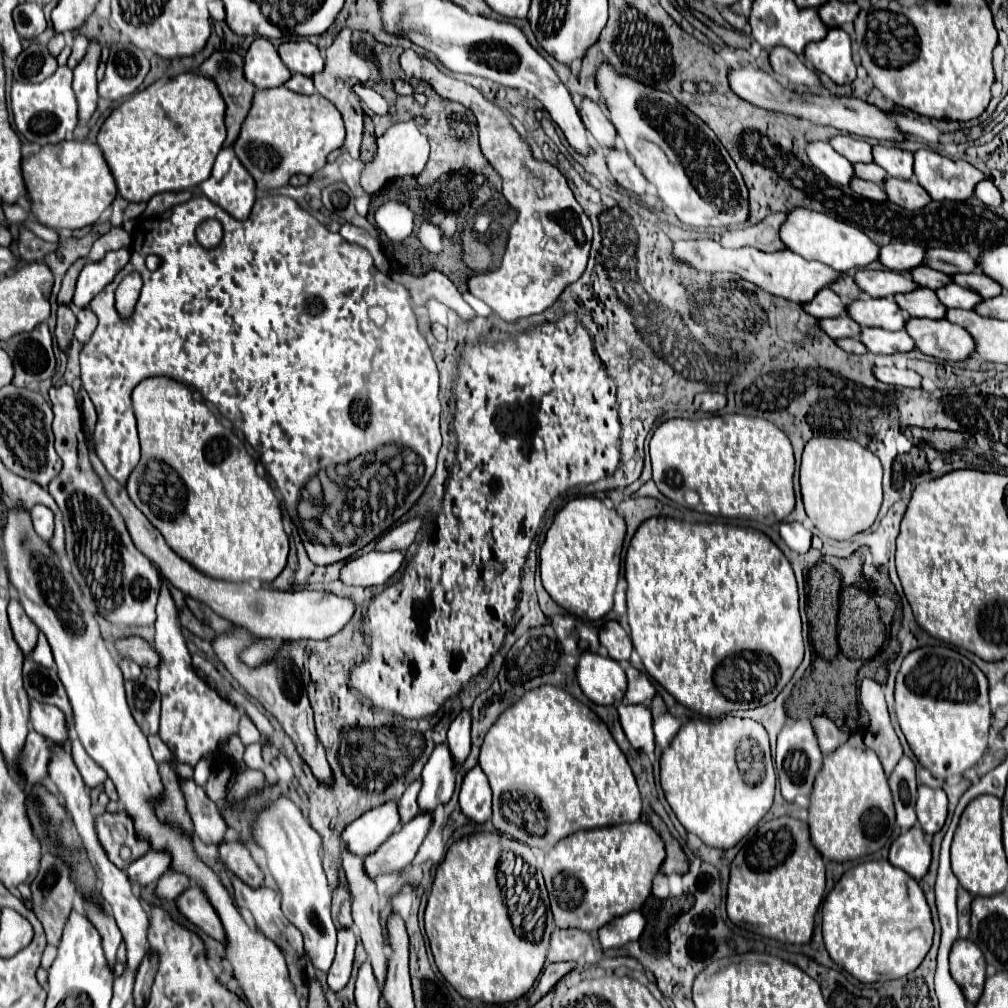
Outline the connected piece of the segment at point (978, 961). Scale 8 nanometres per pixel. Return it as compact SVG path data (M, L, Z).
M956 940L950 952L950 974L962 988L966 1000L976 1004L982 996L986 978L986 960L980 948L970 940Z

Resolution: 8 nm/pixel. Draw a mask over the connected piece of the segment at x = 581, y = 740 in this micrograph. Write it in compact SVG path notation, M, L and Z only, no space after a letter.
M552 686L536 688L536 692L528 692L528 696L522 696L512 708L508 708L508 712L504 712L504 716L500 716L496 720L496 724L488 730L488 736L484 738L484 744L480 750L480 768L488 776L490 788L494 794L494 798L492 798L492 810L494 810L492 812L492 824L494 824L494 828L498 832L506 834L508 838L514 838L514 840L524 842L524 844L534 846L534 848L542 848L542 850L552 848L562 838L566 838L574 832L580 832L580 830L592 830L592 828L620 824L620 822L636 822L640 818L640 812L642 812L642 798L640 798L640 792L636 786L636 778L634 778L634 774L626 762L626 756L622 754L618 744L614 742L610 730L588 706L582 706L580 702L576 702L562 688L552 688Z

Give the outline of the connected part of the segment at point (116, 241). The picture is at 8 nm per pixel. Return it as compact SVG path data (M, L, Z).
M112 228L108 234L100 236L89 253L92 262L100 262L108 250L120 250L130 246L130 234L122 228Z

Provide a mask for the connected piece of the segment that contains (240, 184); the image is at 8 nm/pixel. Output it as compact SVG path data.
M232 146L220 150L210 178L200 182L198 188L204 196L208 196L236 220L246 220L256 200L254 180L236 160Z

